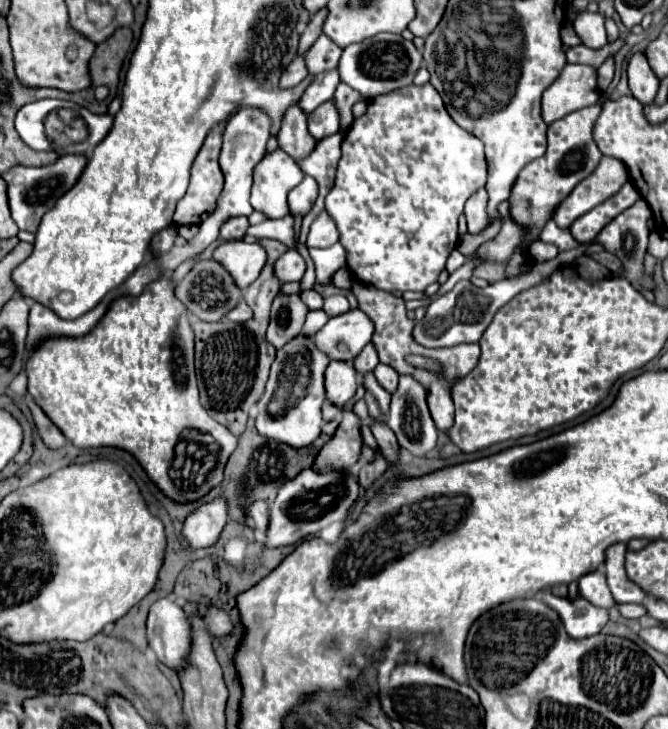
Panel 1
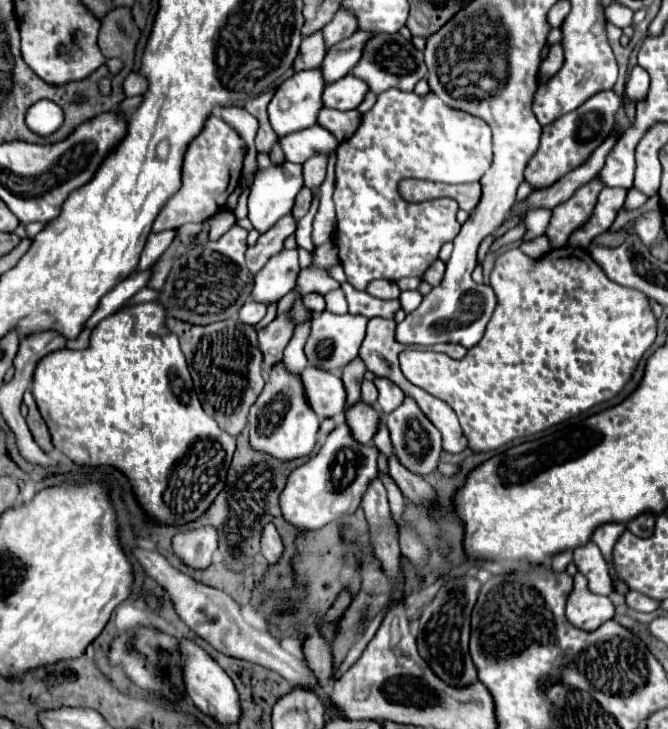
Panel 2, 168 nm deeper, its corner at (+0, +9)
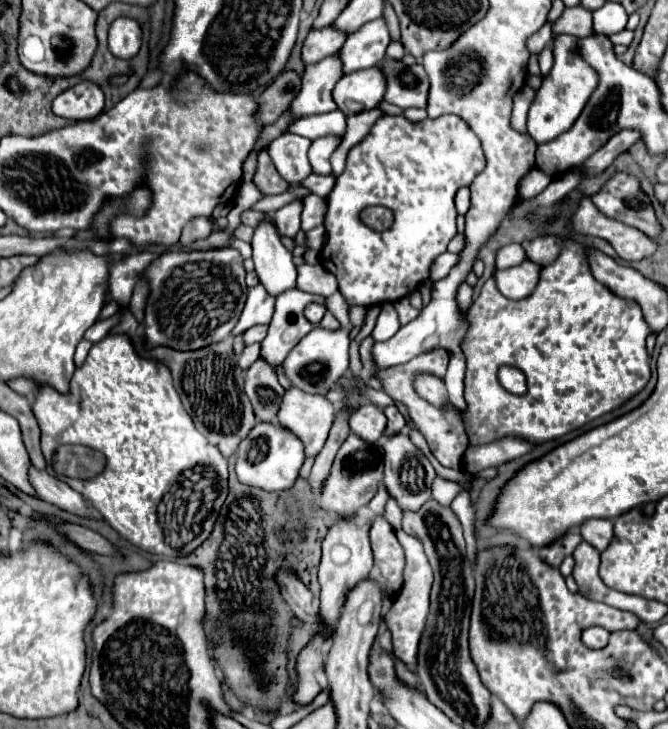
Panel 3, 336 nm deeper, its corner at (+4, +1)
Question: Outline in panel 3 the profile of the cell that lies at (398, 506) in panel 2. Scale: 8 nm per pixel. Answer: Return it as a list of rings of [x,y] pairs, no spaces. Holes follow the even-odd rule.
[[[404,530],[396,532],[398,542],[402,544],[406,552],[406,568],[404,568],[404,588],[398,600],[392,602],[388,610],[384,610],[384,626],[392,634],[392,652],[398,660],[402,660],[412,672],[416,666],[416,656],[418,656],[418,642],[422,638],[422,626],[426,626],[426,614],[430,606],[430,586],[432,586],[432,568],[428,564],[428,558],[424,554],[422,544],[418,538],[408,536]]]

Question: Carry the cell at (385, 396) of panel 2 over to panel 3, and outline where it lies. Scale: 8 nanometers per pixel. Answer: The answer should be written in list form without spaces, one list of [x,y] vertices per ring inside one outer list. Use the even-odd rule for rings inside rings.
[[[388,406],[388,408],[384,408],[384,414],[386,414],[386,418],[388,418],[388,426],[386,426],[386,436],[394,436],[394,434],[398,434],[404,426],[406,426],[406,422],[404,422],[404,418],[402,418],[402,414],[396,410],[396,406]]]

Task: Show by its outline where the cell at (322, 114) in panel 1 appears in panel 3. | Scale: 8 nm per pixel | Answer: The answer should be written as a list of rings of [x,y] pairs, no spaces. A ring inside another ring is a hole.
[[[372,66],[354,74],[344,74],[334,88],[334,100],[346,116],[352,116],[376,108],[384,92],[386,82],[382,82],[382,70]]]

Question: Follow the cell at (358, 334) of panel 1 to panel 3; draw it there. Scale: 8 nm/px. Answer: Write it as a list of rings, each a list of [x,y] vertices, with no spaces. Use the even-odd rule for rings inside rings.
[[[339,291],[326,298],[326,308],[328,308],[328,312],[332,312],[338,318],[342,328],[336,330],[336,332],[330,332],[330,330],[324,330],[324,328],[314,328],[310,334],[306,334],[292,348],[292,352],[286,356],[286,362],[282,362],[284,374],[294,388],[298,388],[302,392],[308,392],[308,394],[322,394],[322,396],[330,388],[334,388],[336,380],[342,374],[346,374],[346,370],[348,370],[348,346],[350,346],[348,332],[352,328],[352,322],[348,318],[348,308],[350,306]]]

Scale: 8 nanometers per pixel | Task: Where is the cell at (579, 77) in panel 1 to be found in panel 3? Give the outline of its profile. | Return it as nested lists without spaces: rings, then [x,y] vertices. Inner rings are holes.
[[[556,36],[554,40],[554,66],[548,76],[544,76],[536,98],[532,100],[528,112],[528,134],[534,138],[536,144],[546,144],[570,130],[570,126],[580,116],[584,104],[588,102],[592,90],[598,84],[596,72],[578,56],[576,52],[578,38],[574,36]]]

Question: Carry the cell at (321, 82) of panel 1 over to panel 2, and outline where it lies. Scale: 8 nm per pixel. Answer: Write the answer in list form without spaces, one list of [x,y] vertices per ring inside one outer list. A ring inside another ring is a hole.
[[[354,32],[350,38],[346,38],[344,42],[338,42],[326,52],[326,58],[320,68],[326,84],[336,82],[350,72],[350,68],[358,62],[362,48],[370,36],[372,36],[370,32]]]

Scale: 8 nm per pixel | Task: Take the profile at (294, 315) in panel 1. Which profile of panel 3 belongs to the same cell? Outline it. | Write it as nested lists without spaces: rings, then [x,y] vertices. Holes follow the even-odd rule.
[[[256,360],[246,370],[244,392],[248,394],[254,406],[254,414],[260,422],[276,422],[276,414],[284,396],[284,388],[278,384],[274,370],[264,360]]]

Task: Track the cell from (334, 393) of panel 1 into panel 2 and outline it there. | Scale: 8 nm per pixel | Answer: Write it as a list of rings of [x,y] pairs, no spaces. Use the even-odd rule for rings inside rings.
[[[306,366],[302,370],[302,382],[306,390],[306,398],[318,418],[328,418],[342,414],[346,408],[346,388],[342,386],[342,378],[338,374],[330,374],[328,370],[314,370],[314,366]]]

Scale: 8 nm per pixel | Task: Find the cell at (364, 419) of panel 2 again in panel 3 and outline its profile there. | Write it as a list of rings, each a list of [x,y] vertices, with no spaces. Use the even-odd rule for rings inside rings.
[[[362,404],[352,416],[350,416],[350,430],[360,436],[362,440],[374,444],[382,432],[386,430],[386,416],[380,406],[376,404]]]

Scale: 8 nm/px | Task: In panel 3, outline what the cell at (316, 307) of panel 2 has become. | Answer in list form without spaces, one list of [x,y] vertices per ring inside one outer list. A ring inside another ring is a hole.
[[[310,304],[310,306],[306,306],[304,316],[306,316],[312,324],[320,324],[320,320],[322,320],[324,312],[326,312],[326,308],[324,308],[322,304]]]

